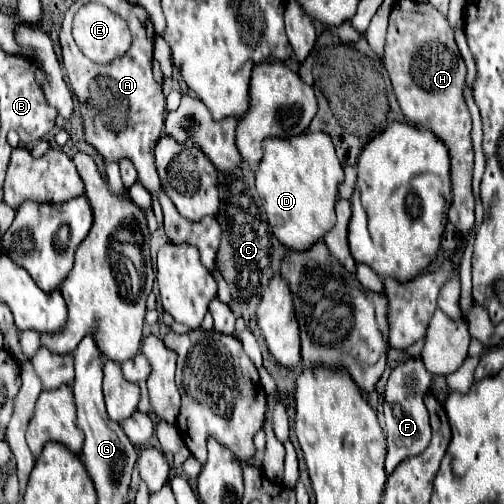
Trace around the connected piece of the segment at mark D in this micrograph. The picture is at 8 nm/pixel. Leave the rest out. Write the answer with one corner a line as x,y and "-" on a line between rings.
303,132
295,138
267,138
263,140
263,158
255,172
255,188
261,196
269,224
285,248
309,248
323,232
335,224
337,184
343,180
343,168
335,156
331,138
323,132

